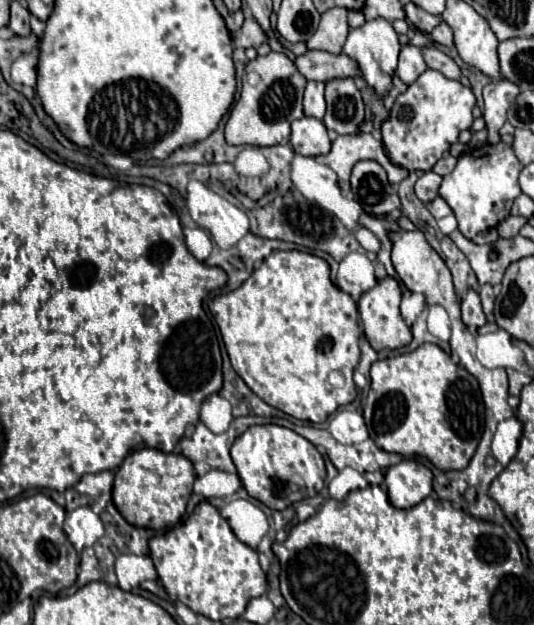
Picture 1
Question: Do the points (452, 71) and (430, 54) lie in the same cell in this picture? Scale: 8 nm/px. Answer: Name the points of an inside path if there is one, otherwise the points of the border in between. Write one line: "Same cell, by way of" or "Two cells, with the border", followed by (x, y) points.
Same cell, by way of (446, 59)

